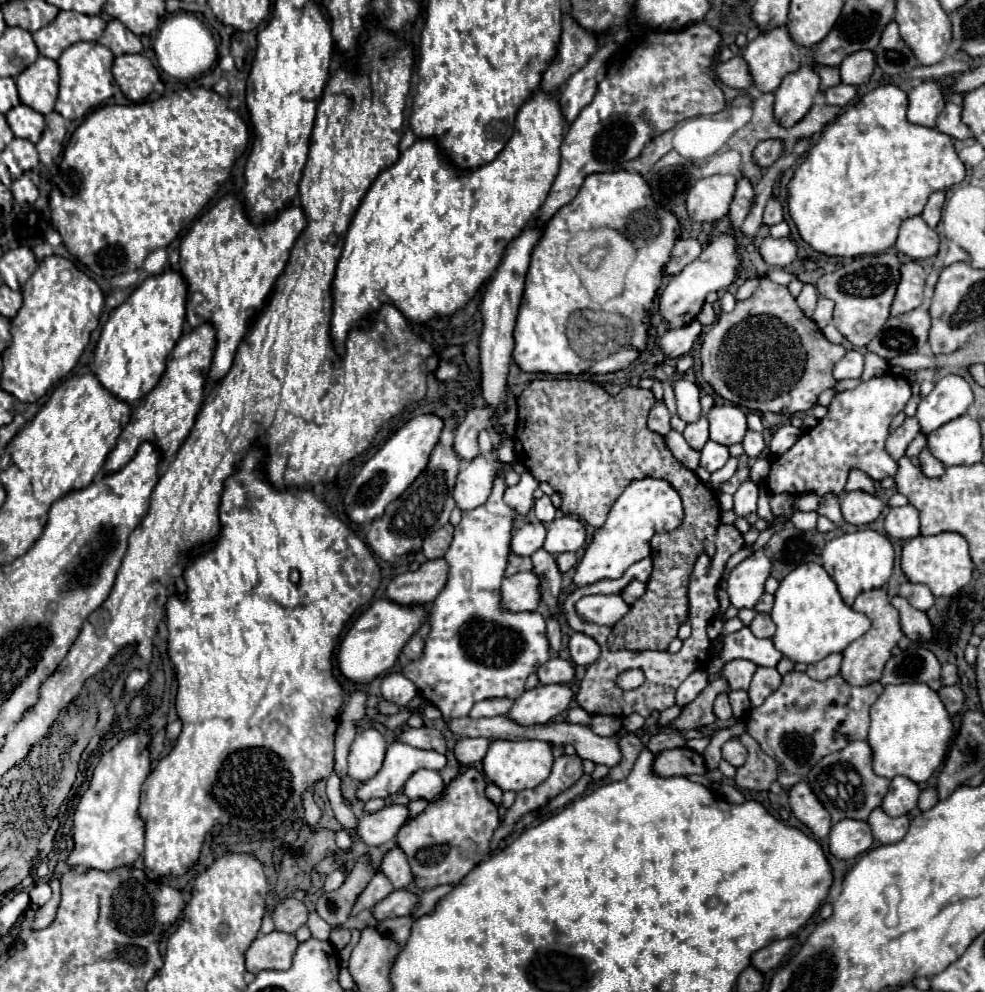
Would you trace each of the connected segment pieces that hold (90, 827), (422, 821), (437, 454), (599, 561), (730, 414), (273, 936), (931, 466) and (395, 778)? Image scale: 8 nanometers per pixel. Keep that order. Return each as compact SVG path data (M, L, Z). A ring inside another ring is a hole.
M146 733L122 739L112 751L100 757L88 791L80 797L74 813L74 851L68 857L72 867L110 871L132 865L144 851L146 827L138 817L140 787L150 773L150 751ZM110 775L114 775L110 779Z
M468 769L446 785L446 791L438 801L430 803L398 831L396 843L404 849L414 873L414 883L420 889L458 883L486 857L492 833L500 825L500 813L484 791L484 775L476 769Z
M438 443L436 449L432 451L428 467L416 477L416 481L398 499L394 499L386 507L382 517L370 523L370 529L366 533L366 543L380 559L392 563L402 555L418 553L422 549L422 541L430 533L442 529L442 525L448 523L450 511L456 507L452 499L452 489L454 489L458 469L460 469L458 455L452 449L442 449L442 445Z
M646 477L644 479L646 485L642 485L642 481L632 481L624 493L616 499L614 507L608 513L606 523L596 531L596 535L592 537L592 543L588 545L582 561L576 567L576 575L574 575L574 583L576 585L588 585L600 579L618 579L622 577L622 573L636 561L644 559L650 555L650 539L656 533L668 533L676 527L682 525L684 521L684 507L682 507L682 499L677 491L665 480Z
M716 405L708 413L710 421L710 439L722 445L740 443L748 431L746 413L736 405Z
M272 931L270 935L258 935L246 951L246 969L254 975L264 969L290 969L296 947L298 939L292 933Z
M924 447L922 453L920 453L920 467L922 467L922 471L924 471L926 477L940 477L940 475L944 473L942 461L938 461L938 459L930 453L928 447Z
M394 741L388 745L388 753L382 769L358 789L356 797L362 801L368 801L372 797L394 795L396 791L402 789L406 779L422 767L440 771L446 767L446 755L418 749L402 741Z

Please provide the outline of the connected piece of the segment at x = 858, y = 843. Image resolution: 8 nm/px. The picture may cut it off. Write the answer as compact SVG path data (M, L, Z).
M842 819L836 825L832 825L830 853L838 859L852 859L868 851L872 843L874 843L874 837L866 821Z

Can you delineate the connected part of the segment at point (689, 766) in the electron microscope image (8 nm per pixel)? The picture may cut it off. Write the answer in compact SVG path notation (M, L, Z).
M670 749L662 751L656 757L656 773L660 777L672 777L672 775L704 775L706 765L702 755L698 755L692 749Z

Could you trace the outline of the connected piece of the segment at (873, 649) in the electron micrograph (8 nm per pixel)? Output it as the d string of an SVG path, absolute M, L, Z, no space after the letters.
M882 587L860 593L856 597L856 601L854 601L854 609L864 613L872 621L872 627L870 627L870 631L866 635L862 635L860 639L856 639L854 643L850 643L844 649L844 661L842 661L840 675L850 685L868 685L872 681L880 681L882 669L884 669L886 661L890 659L892 649L896 647L896 643L902 639L904 633L902 633L900 623L898 623L898 611L892 607L890 597L888 597L886 589L882 589Z

